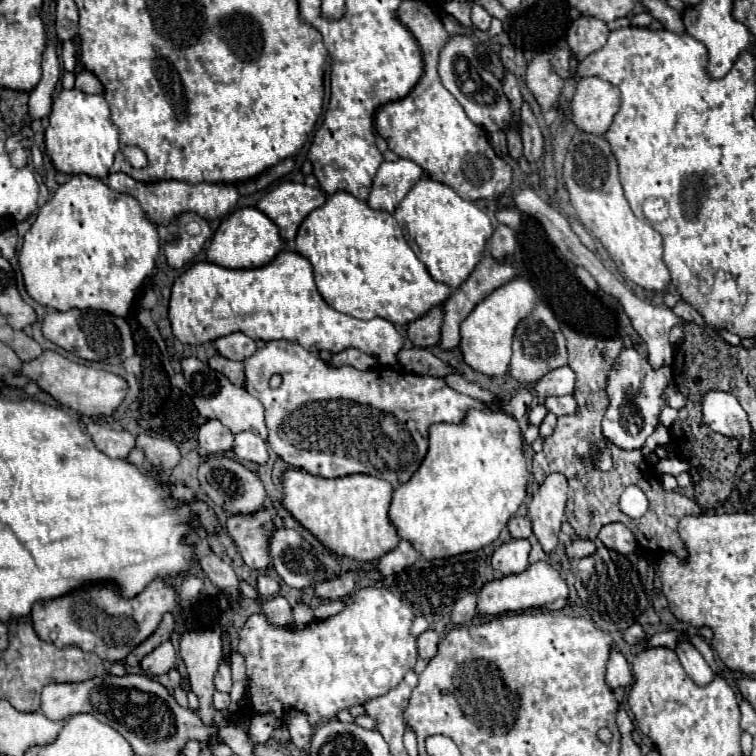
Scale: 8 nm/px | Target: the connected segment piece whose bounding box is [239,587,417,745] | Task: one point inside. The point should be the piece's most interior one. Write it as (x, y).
(331, 664)

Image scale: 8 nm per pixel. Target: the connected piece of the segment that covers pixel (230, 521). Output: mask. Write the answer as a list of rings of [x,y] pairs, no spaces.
[[[265,507],[253,515],[227,515],[227,533],[237,543],[243,561],[257,569],[271,573],[269,535],[273,533],[273,507]]]

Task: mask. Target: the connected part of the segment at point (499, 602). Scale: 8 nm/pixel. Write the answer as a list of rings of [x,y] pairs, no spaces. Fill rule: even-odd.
[[[537,561],[531,563],[523,573],[519,575],[509,575],[497,581],[487,583],[479,591],[479,611],[483,615],[499,615],[499,613],[517,613],[517,611],[527,611],[535,607],[543,607],[545,611],[559,611],[567,605],[569,599],[569,587],[565,579],[559,575],[559,571],[549,565],[547,561]]]

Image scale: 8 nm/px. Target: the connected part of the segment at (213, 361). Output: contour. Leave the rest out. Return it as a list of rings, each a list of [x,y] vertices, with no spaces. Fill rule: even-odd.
[[[215,355],[209,359],[209,365],[215,371],[223,373],[233,385],[239,385],[239,387],[245,385],[245,369],[243,369],[241,361],[231,361],[231,359],[225,359],[221,355]]]

